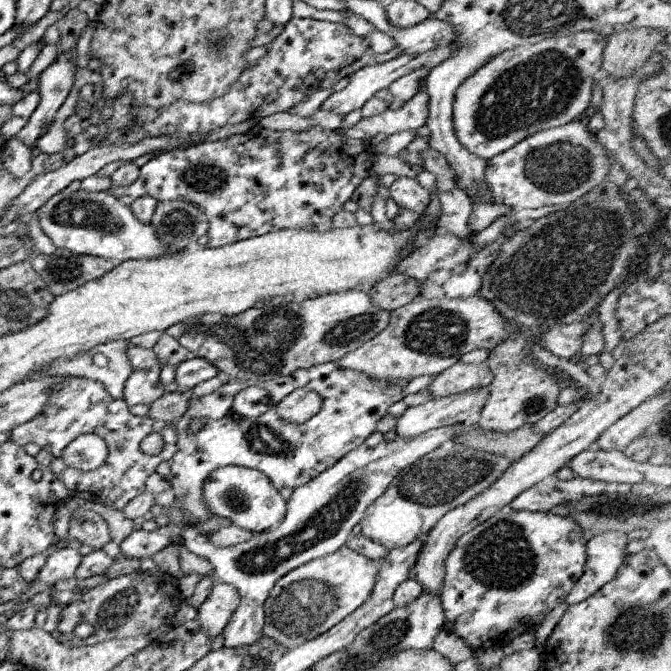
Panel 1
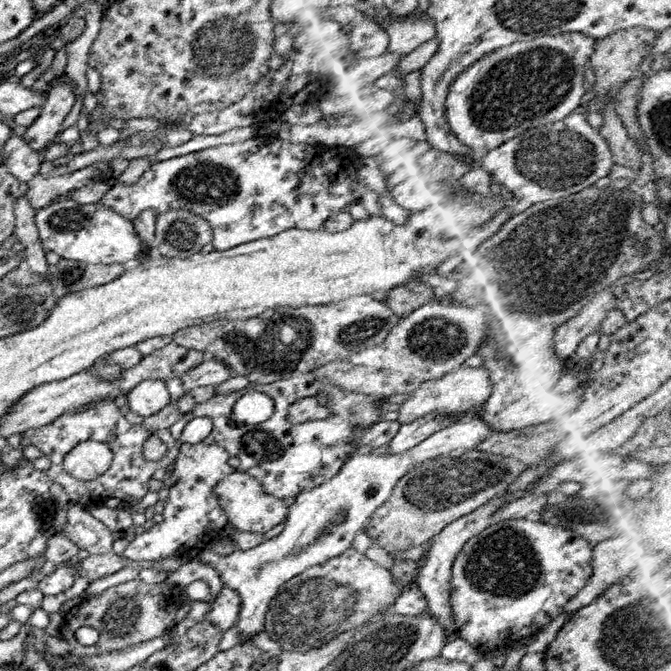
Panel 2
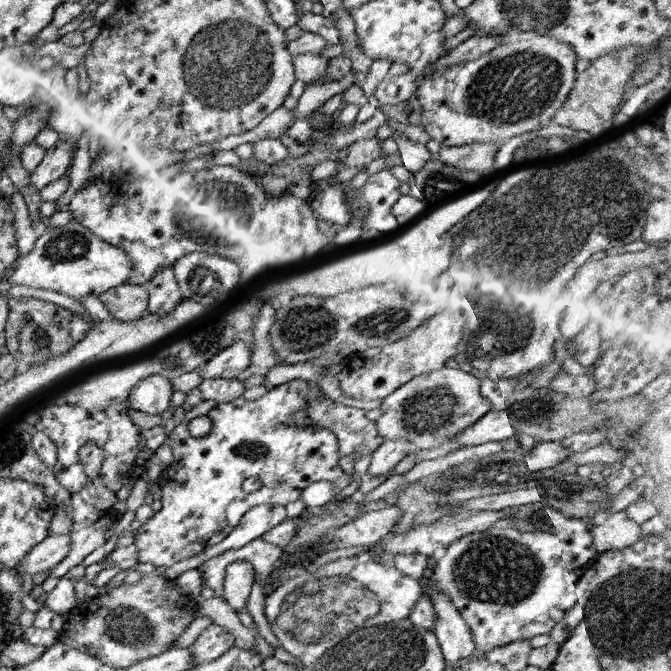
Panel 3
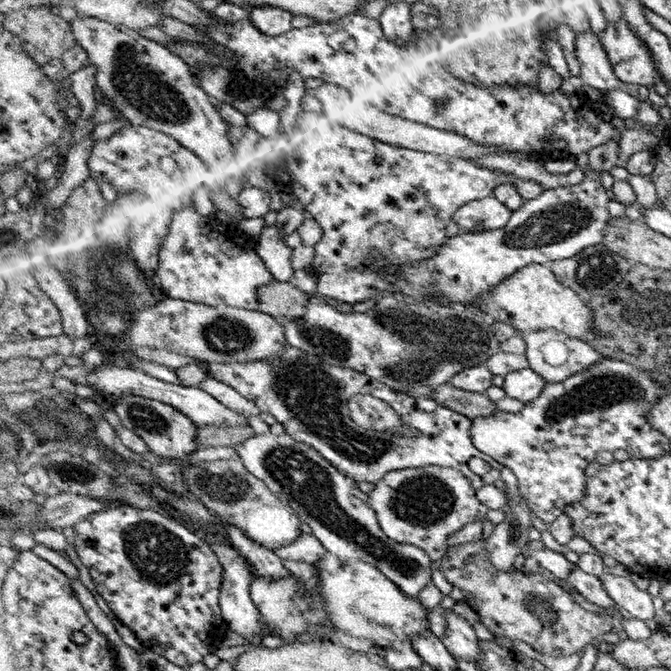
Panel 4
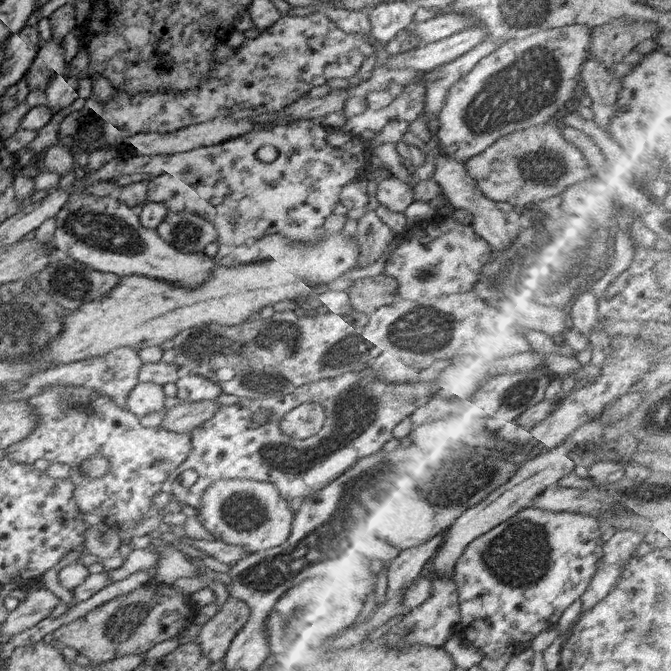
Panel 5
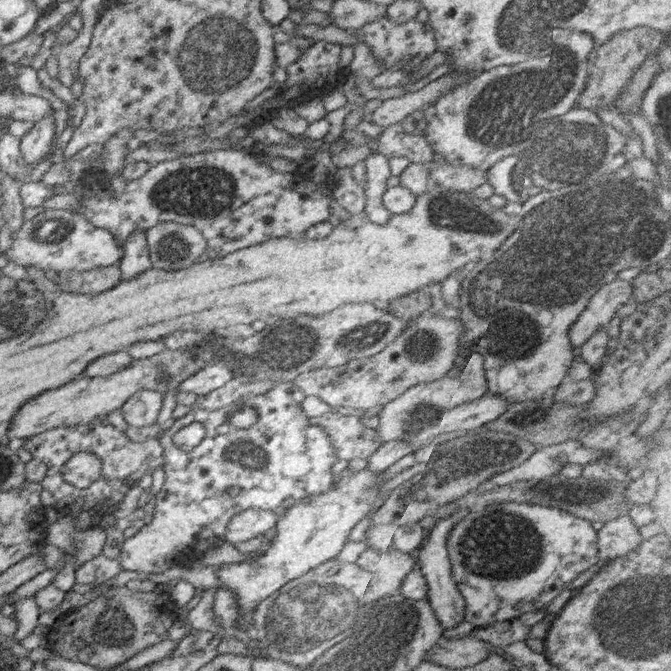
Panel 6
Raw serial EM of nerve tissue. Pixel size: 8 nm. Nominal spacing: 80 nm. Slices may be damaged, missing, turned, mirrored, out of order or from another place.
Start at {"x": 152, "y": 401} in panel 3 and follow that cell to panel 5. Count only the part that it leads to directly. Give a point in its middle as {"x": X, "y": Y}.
{"x": 147, "y": 398}

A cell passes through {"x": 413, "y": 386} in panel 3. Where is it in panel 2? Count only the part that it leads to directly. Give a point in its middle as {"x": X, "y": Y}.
{"x": 462, "y": 393}

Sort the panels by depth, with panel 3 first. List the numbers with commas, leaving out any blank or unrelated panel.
3, 6, 2, 1, 5, 4

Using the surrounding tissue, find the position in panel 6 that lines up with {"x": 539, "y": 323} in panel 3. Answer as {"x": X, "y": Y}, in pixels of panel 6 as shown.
{"x": 547, "y": 334}

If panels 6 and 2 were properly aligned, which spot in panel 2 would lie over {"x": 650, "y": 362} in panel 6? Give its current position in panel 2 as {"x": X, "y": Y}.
{"x": 642, "y": 370}

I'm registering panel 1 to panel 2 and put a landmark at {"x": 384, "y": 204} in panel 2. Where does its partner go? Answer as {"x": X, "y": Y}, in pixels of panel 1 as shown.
{"x": 380, "y": 198}

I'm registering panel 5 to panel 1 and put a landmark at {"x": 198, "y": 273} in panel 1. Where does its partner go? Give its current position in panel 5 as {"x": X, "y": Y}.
{"x": 204, "y": 288}

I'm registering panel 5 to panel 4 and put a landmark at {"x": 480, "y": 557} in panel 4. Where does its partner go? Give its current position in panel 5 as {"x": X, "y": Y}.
{"x": 188, "y": 568}

